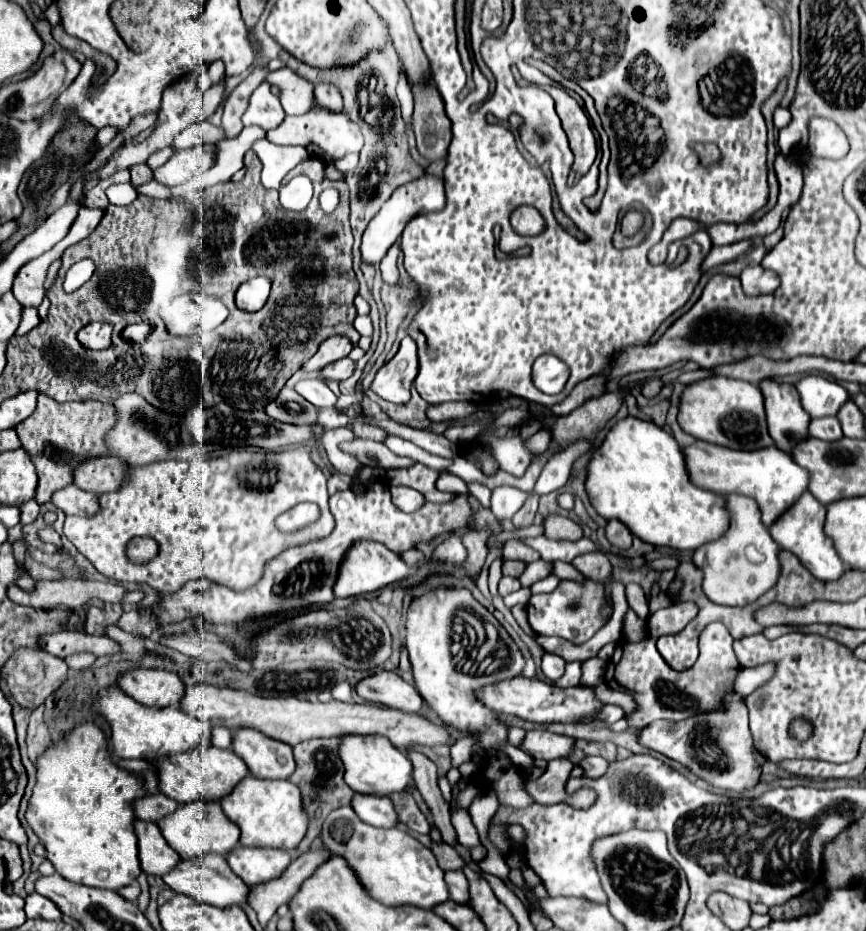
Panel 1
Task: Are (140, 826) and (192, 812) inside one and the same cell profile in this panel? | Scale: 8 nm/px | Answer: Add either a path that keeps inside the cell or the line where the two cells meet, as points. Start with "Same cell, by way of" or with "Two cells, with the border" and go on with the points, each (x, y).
Two cells, with the border (157, 823), (163, 837), (165, 837), (165, 841), (177, 851), (182, 860)

